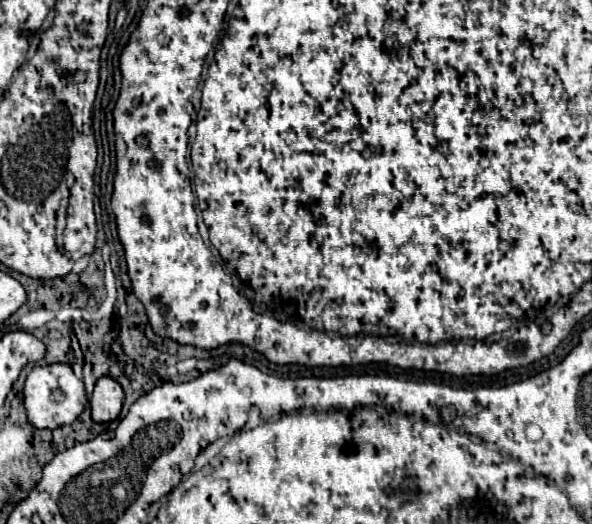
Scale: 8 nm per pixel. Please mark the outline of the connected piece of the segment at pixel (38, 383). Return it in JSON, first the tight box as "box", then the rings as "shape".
{"box":[24,364,86,428],"shape":[[[50,364],[50,366],[34,366],[24,382],[24,404],[28,412],[28,422],[34,428],[60,428],[72,424],[84,410],[86,392],[84,382],[76,378],[68,364]]]}

